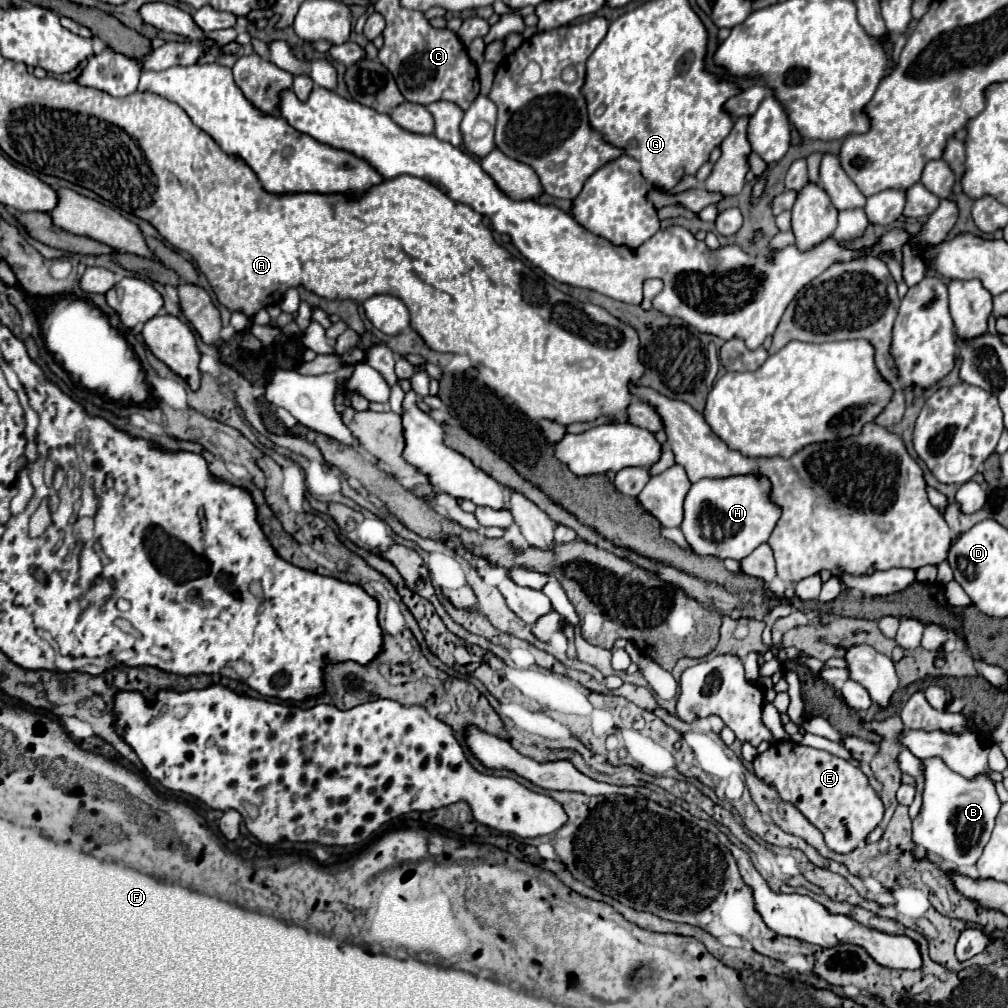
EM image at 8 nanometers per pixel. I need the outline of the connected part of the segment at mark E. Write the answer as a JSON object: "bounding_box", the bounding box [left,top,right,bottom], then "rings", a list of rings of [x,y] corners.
{"bounding_box":[752,740,884,852],"rings":[[[784,740],[774,742],[766,752],[758,754],[752,764],[754,774],[772,784],[782,800],[792,802],[808,822],[822,832],[826,846],[834,852],[852,852],[884,816],[884,804],[868,784],[862,770],[830,752]]]}

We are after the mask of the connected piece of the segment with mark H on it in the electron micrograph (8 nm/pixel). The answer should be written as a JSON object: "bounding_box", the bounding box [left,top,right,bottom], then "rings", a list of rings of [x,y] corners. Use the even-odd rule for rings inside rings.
{"bounding_box":[680,476,780,560],"rings":[[[756,476],[704,478],[692,484],[684,500],[684,520],[680,524],[692,552],[698,556],[716,556],[720,560],[740,560],[766,542],[780,518],[780,508],[770,502],[768,490],[770,482]]]}

